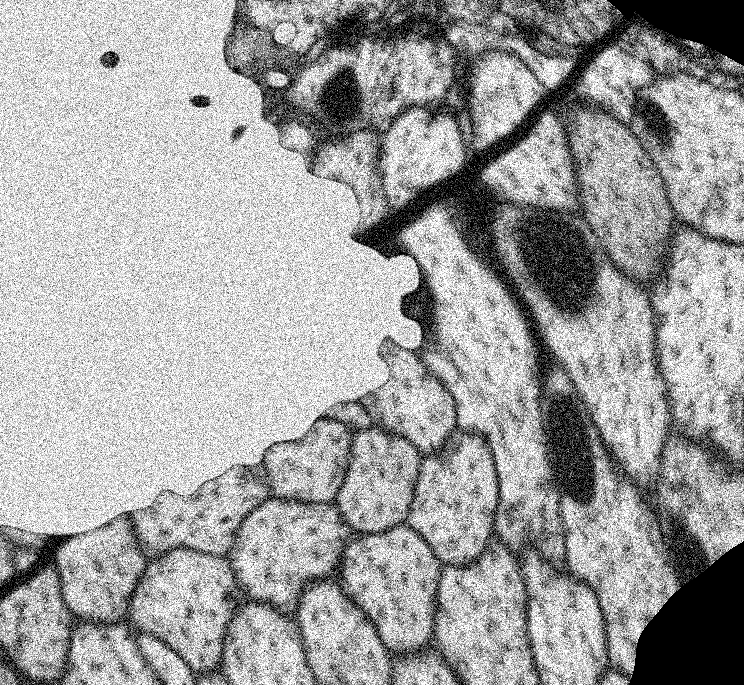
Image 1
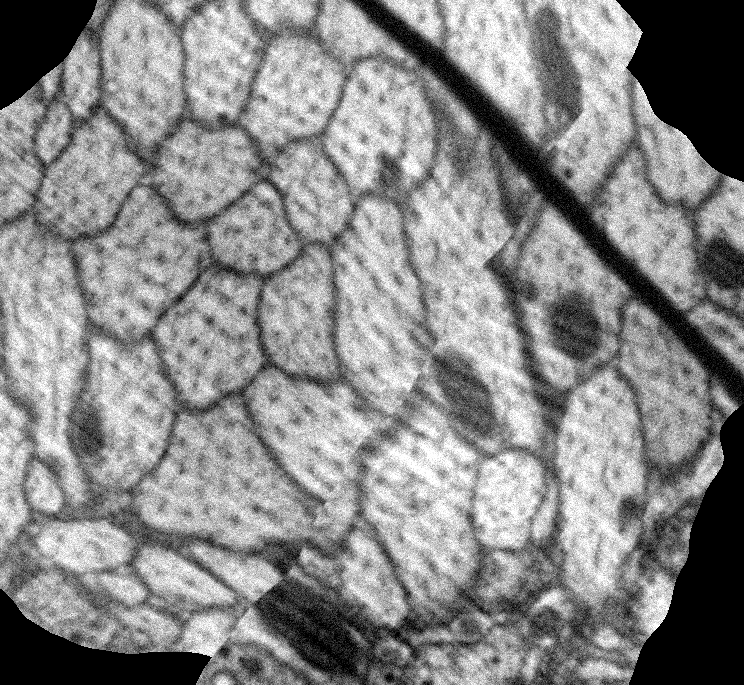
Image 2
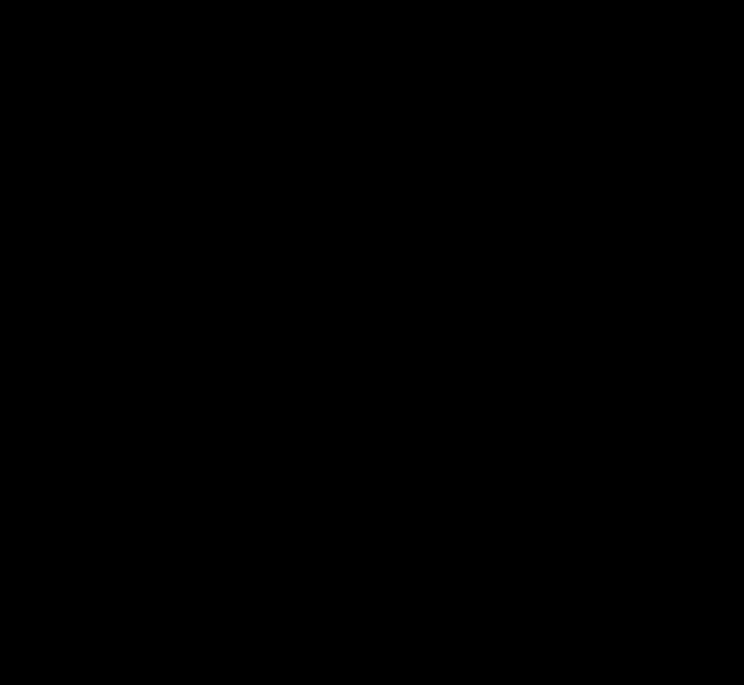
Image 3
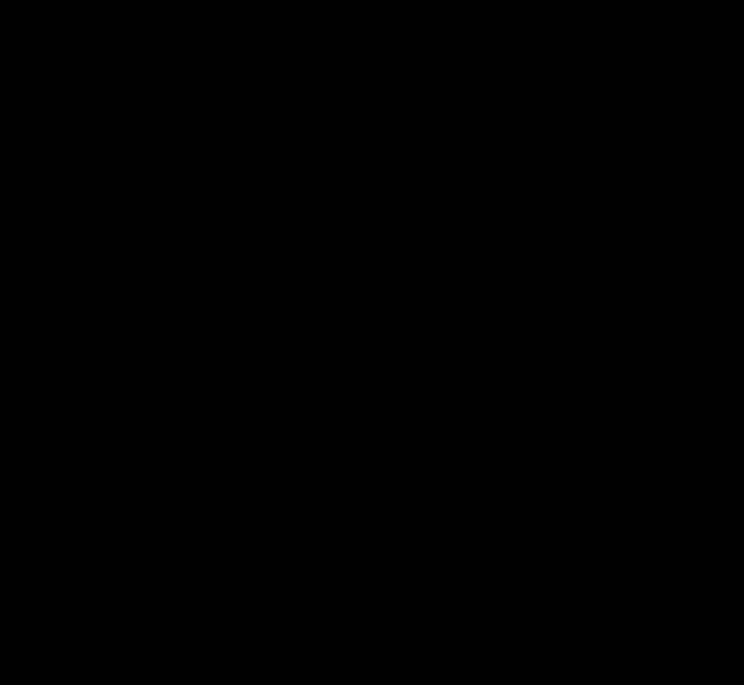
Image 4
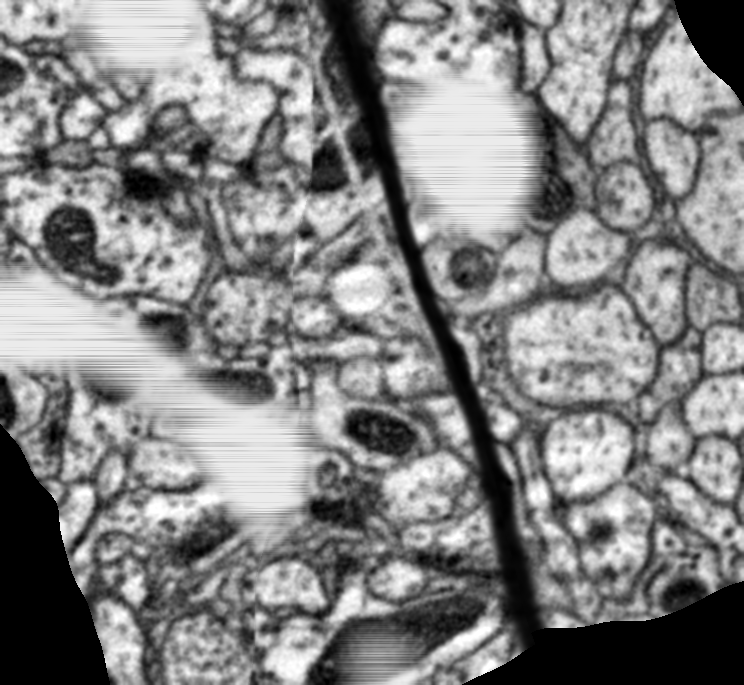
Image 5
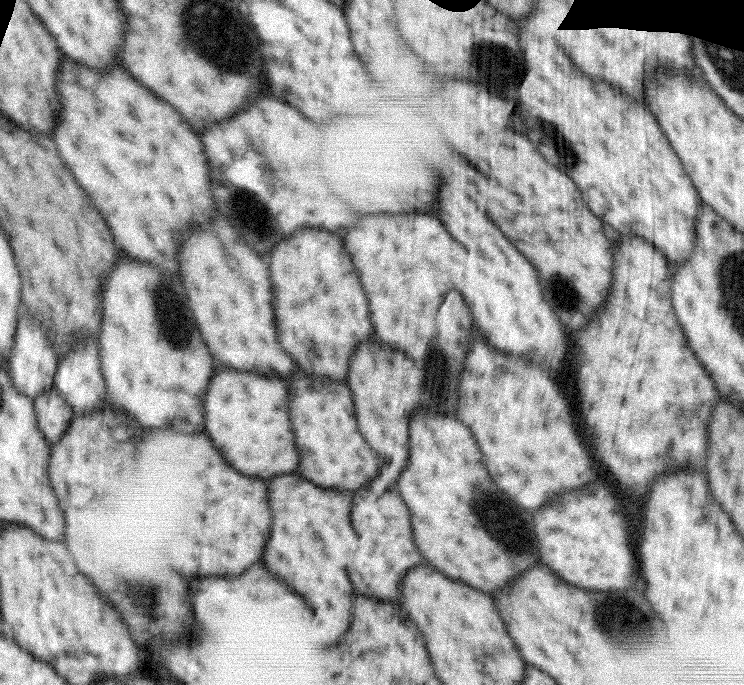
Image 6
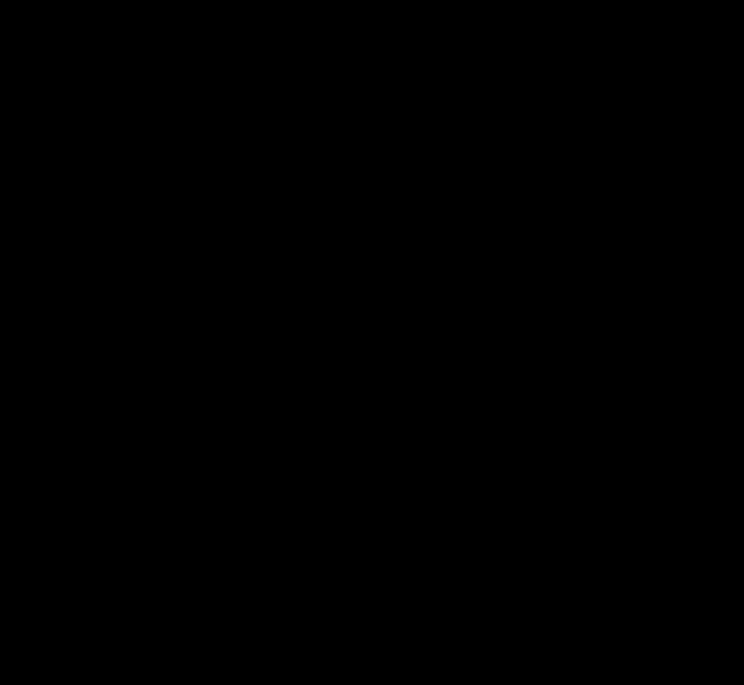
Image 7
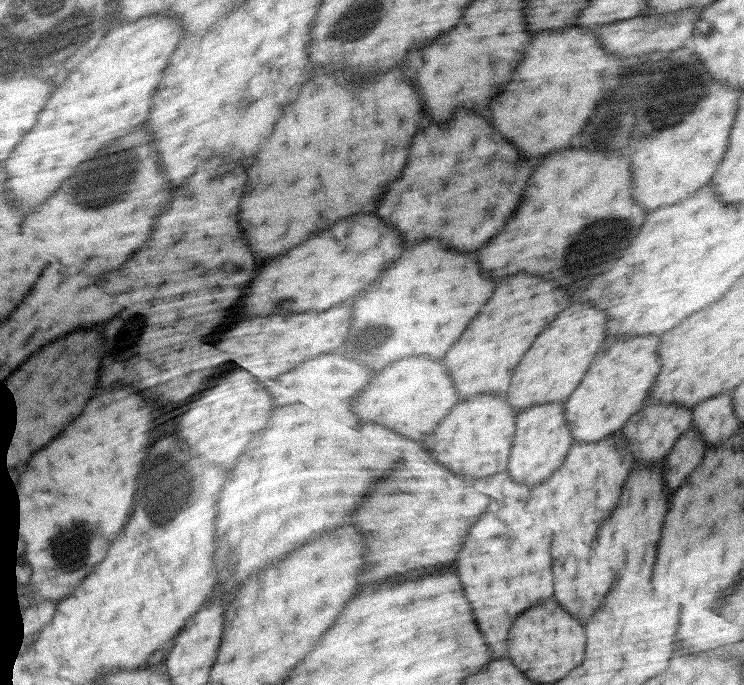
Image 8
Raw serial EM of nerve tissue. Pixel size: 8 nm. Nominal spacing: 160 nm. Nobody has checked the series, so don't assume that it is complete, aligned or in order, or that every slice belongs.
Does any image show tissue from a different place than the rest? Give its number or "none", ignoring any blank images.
5

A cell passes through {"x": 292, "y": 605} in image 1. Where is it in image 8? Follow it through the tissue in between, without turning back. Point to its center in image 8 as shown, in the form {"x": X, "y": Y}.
{"x": 541, "y": 443}

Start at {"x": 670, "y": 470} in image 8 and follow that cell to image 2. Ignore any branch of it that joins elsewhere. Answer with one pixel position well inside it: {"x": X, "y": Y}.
{"x": 54, "y": 132}

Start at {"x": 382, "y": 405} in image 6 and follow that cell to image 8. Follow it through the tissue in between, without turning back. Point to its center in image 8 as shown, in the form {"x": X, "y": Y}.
{"x": 408, "y": 395}

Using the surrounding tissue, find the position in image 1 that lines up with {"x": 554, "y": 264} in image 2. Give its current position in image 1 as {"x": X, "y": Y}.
{"x": 576, "y": 315}

